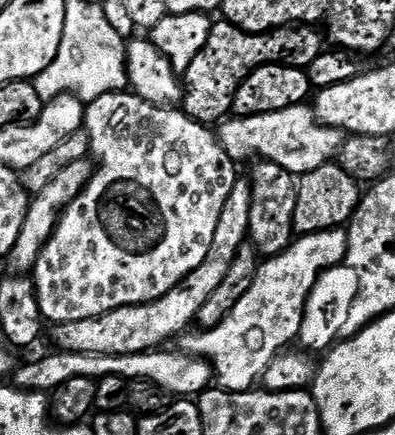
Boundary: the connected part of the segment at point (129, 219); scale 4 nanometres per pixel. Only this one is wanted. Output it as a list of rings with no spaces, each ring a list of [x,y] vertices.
[[[131,129],[128,133],[115,133],[108,139],[107,146],[103,149],[103,162],[92,172],[91,181],[83,188],[83,192],[63,210],[59,226],[41,251],[39,262],[34,267],[33,280],[44,322],[69,323],[93,319],[117,307],[144,305],[156,301],[181,284],[194,269],[201,267],[201,263],[205,263],[205,255],[209,255],[209,247],[213,247],[213,235],[217,232],[217,223],[221,219],[221,210],[225,208],[225,199],[229,199],[229,191],[233,191],[237,180],[237,162],[221,148],[218,136],[214,132],[195,129],[183,129],[180,133],[171,134],[158,133],[155,129]]]

